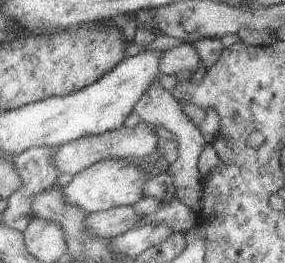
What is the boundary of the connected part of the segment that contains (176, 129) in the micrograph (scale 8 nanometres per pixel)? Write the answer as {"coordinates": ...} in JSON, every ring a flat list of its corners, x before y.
{"coordinates":[[155,79,147,93,143,93,143,97,135,103,133,111,141,118,142,122,151,123,156,126,163,126,169,132,176,135,178,140,179,157,177,162,171,165,163,165,166,171,170,174,175,185,174,197,179,201,183,201,191,211,195,211,197,214,201,211,201,199,203,199,203,178,199,173,199,157,206,145,205,139,201,134,201,131,197,128,197,125,183,113,181,109,181,102,179,102,172,95,171,91,167,91,160,83,159,79]]}

